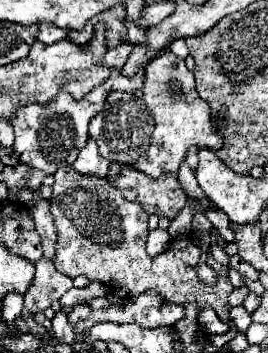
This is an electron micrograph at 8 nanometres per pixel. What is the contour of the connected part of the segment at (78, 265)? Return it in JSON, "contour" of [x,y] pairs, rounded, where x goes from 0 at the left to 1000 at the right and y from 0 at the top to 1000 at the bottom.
{"contour":[[[224,476],[201,487],[201,555],[187,567],[187,601],[201,618],[216,691],[201,759],[254,788],[321,782],[343,799],[388,805],[403,822],[478,816],[485,844],[522,839],[530,827],[582,822],[627,856],[649,861],[709,861],[731,856],[746,873],[791,867],[813,901],[843,918],[858,907],[858,861],[851,839],[873,810],[851,782],[851,759],[813,748],[791,720],[769,748],[806,771],[806,805],[761,805],[731,782],[731,754],[746,731],[746,703],[716,680],[716,669],[672,677],[679,703],[627,703],[604,720],[560,731],[545,714],[545,669],[552,669],[552,606],[507,578],[470,572],[463,555],[396,510],[366,499],[313,499],[276,487],[276,476]]]}

